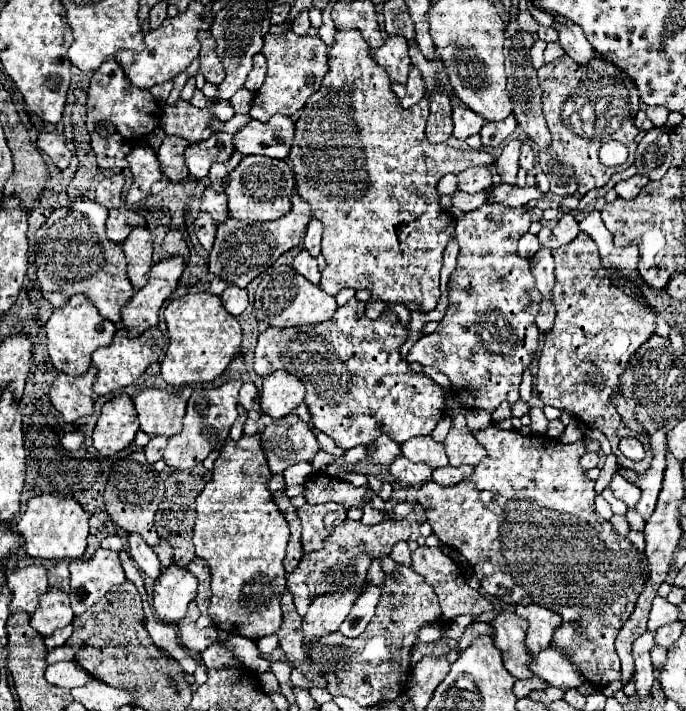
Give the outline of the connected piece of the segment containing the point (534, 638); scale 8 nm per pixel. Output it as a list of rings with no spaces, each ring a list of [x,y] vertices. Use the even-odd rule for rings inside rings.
[[[537,604],[529,606],[515,606],[515,614],[525,618],[529,622],[529,632],[527,632],[527,650],[535,656],[541,650],[551,646],[555,630],[561,626],[561,616],[541,608]]]

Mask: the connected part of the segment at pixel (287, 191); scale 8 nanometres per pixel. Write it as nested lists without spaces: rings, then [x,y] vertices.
[[[245,156],[241,164],[225,180],[229,214],[231,218],[251,220],[251,222],[277,220],[291,210],[293,186],[295,186],[295,176],[285,160],[273,160],[267,156]]]

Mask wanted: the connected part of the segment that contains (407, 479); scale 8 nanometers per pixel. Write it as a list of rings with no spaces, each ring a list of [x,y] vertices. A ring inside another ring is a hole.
[[[403,456],[391,464],[391,474],[403,486],[421,486],[421,482],[431,480],[431,472],[433,472],[433,468],[429,468],[427,464],[423,464],[423,462],[415,464],[411,460],[405,460]]]

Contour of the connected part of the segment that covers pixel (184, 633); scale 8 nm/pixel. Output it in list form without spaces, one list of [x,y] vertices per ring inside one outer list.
[[[191,602],[185,618],[183,618],[177,626],[179,626],[179,632],[181,632],[183,646],[199,654],[199,652],[203,652],[209,644],[213,644],[213,642],[217,640],[217,630],[213,630],[213,628],[203,628],[203,630],[199,630],[199,628],[195,626],[197,618],[199,618],[199,608],[197,608],[195,602]]]

